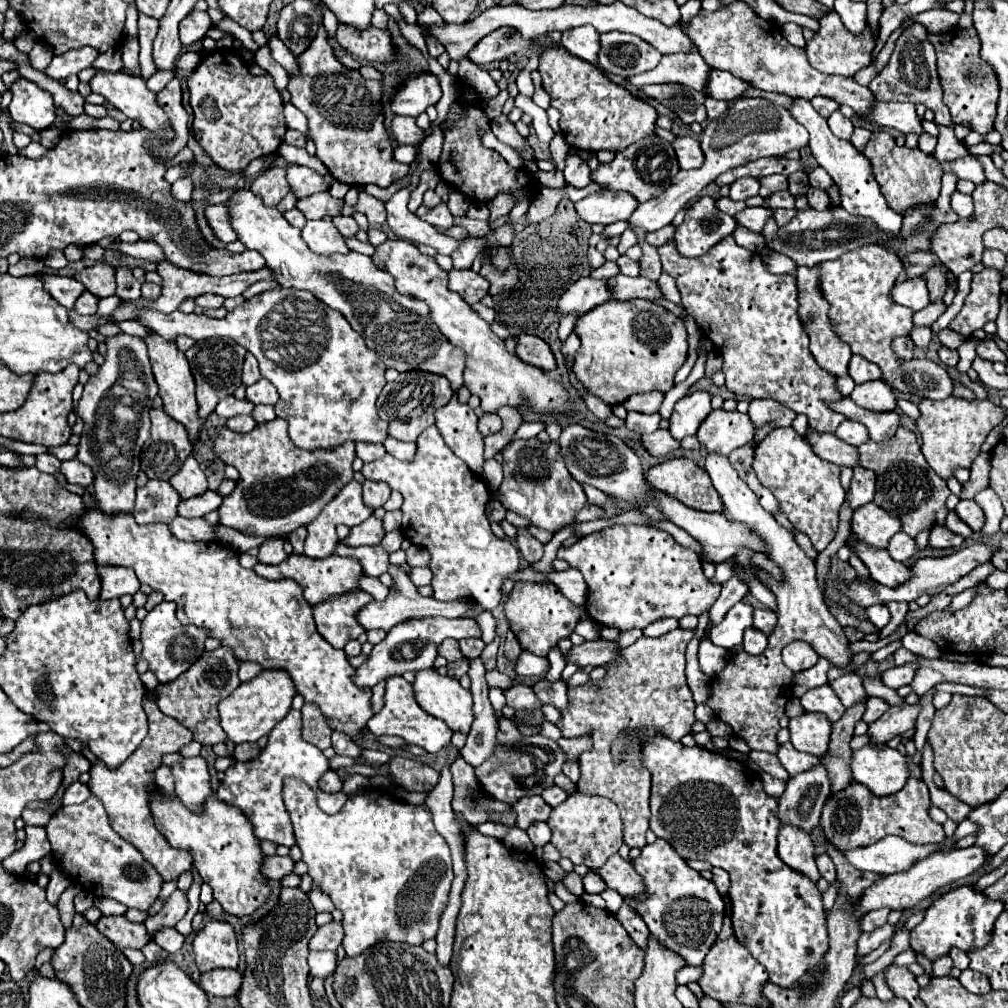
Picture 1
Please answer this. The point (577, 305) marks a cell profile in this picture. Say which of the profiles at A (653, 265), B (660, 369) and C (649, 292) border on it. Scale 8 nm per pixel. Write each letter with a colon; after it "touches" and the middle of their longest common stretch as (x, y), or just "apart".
A: apart
B: touches (594, 307)
C: touches (610, 288)

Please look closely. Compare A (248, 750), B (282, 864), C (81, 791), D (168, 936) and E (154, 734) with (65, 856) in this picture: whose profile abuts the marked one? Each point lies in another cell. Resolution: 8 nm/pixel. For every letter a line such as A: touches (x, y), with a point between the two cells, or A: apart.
A: apart
B: apart
C: touches (76, 803)
D: apart
E: touches (126, 839)

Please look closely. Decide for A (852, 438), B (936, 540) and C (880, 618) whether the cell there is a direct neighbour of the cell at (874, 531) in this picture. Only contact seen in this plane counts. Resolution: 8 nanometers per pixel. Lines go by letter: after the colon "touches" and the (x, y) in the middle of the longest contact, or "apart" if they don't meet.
A: apart
B: apart
C: apart

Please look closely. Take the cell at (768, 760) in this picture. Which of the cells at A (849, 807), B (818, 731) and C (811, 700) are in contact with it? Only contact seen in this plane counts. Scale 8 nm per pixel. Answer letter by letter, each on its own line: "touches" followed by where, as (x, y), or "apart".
A: apart
B: apart
C: apart

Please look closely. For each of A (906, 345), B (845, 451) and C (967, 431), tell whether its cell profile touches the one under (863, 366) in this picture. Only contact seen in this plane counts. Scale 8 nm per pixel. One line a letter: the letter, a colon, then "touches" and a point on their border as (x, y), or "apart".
A: apart
B: apart
C: apart

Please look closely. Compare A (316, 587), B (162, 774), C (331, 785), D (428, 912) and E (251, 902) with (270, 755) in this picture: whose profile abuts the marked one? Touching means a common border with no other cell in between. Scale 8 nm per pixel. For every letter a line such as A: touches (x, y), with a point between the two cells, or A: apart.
A: apart
B: apart
C: touches (322, 789)
D: touches (315, 799)
E: touches (242, 812)

